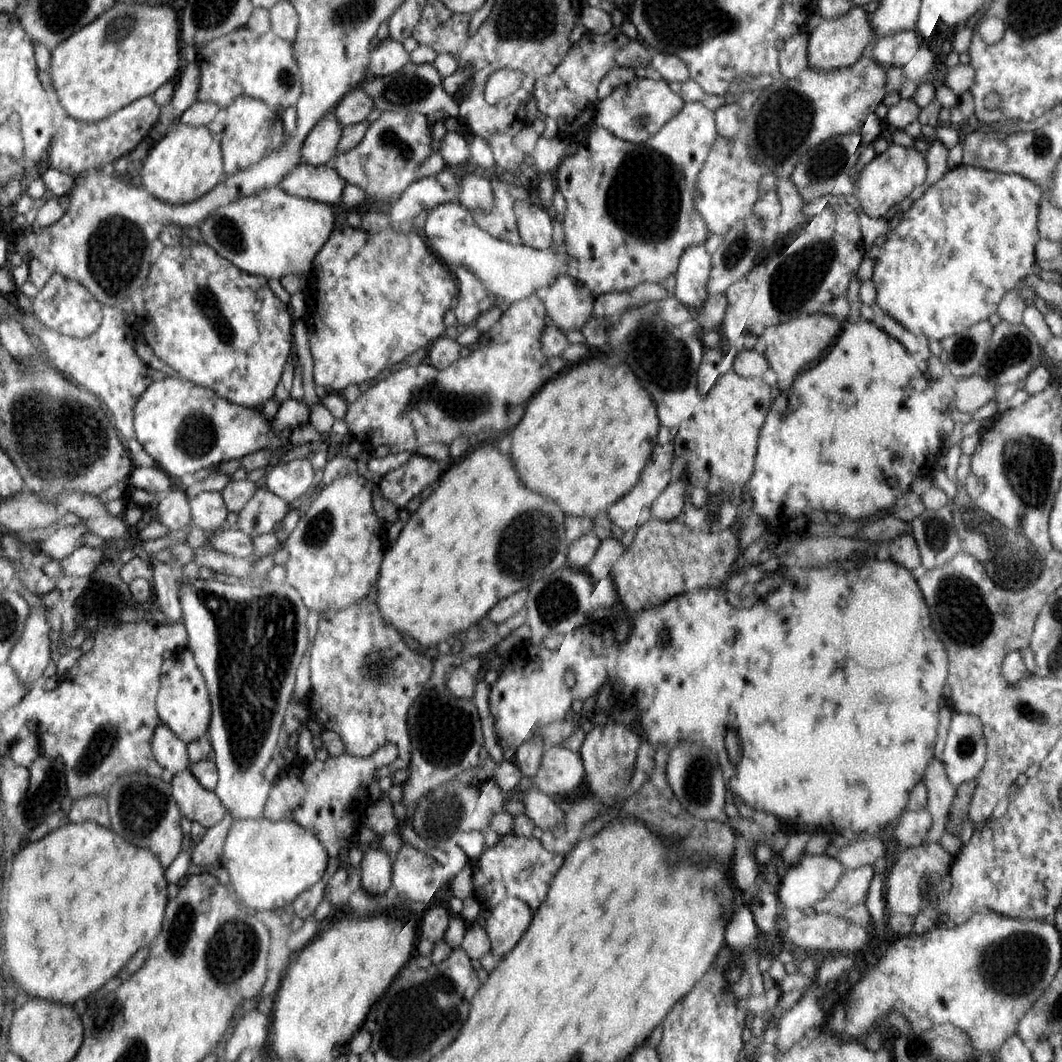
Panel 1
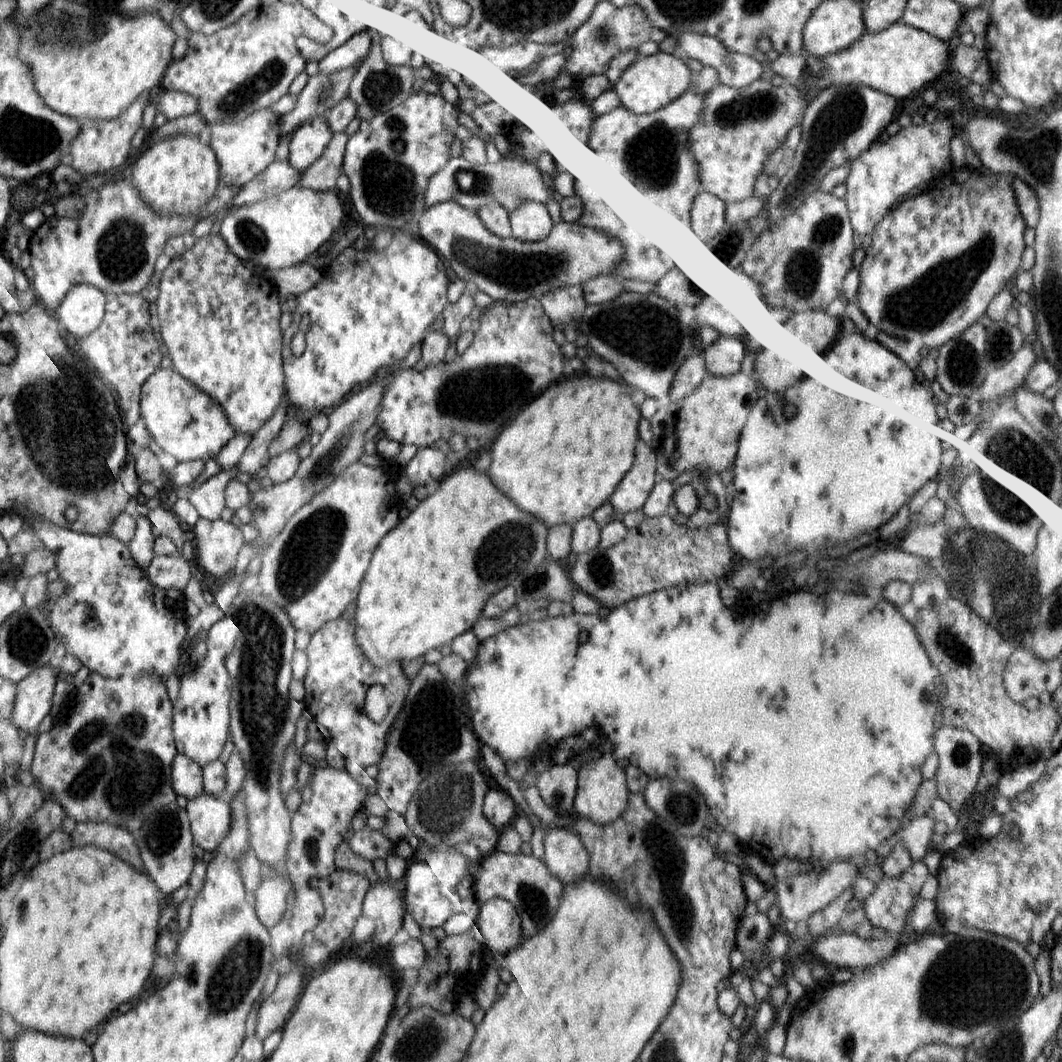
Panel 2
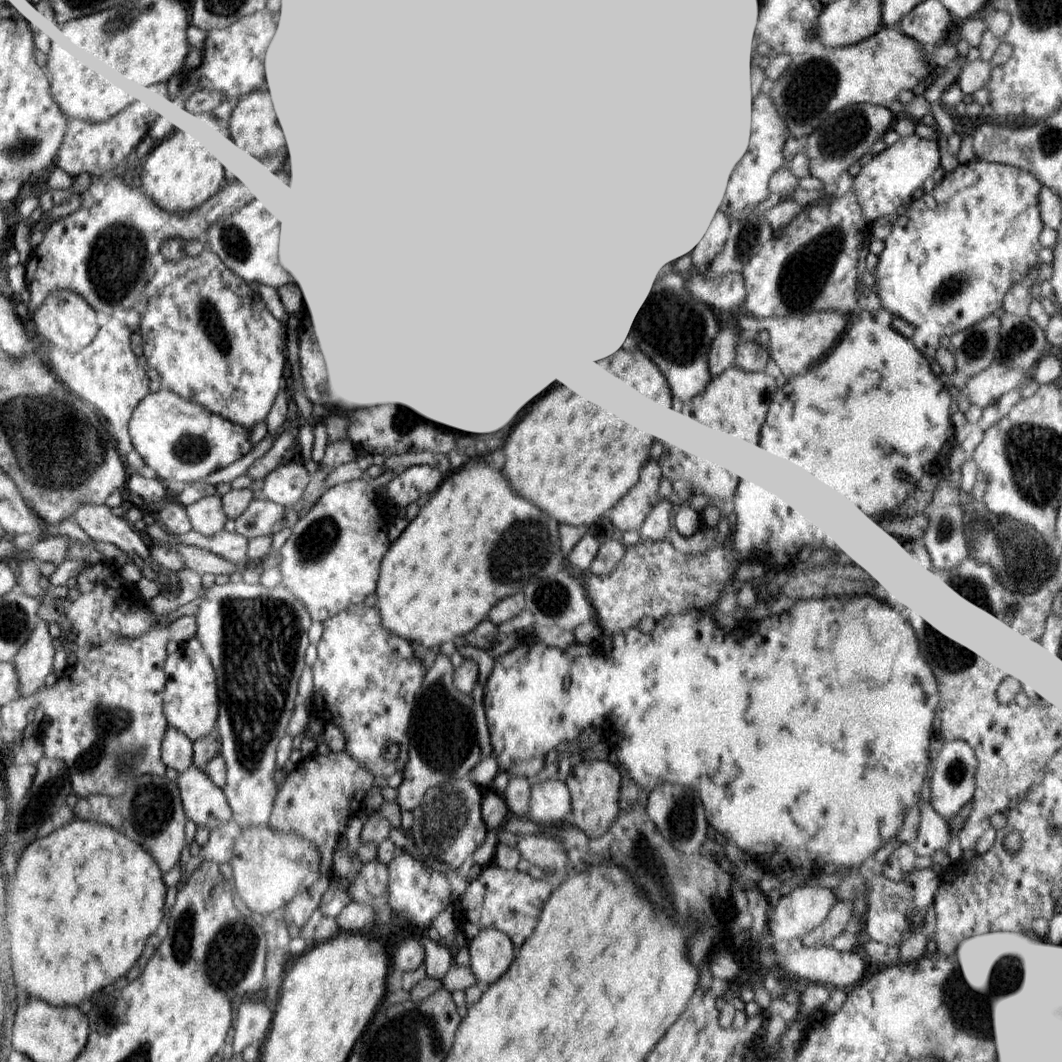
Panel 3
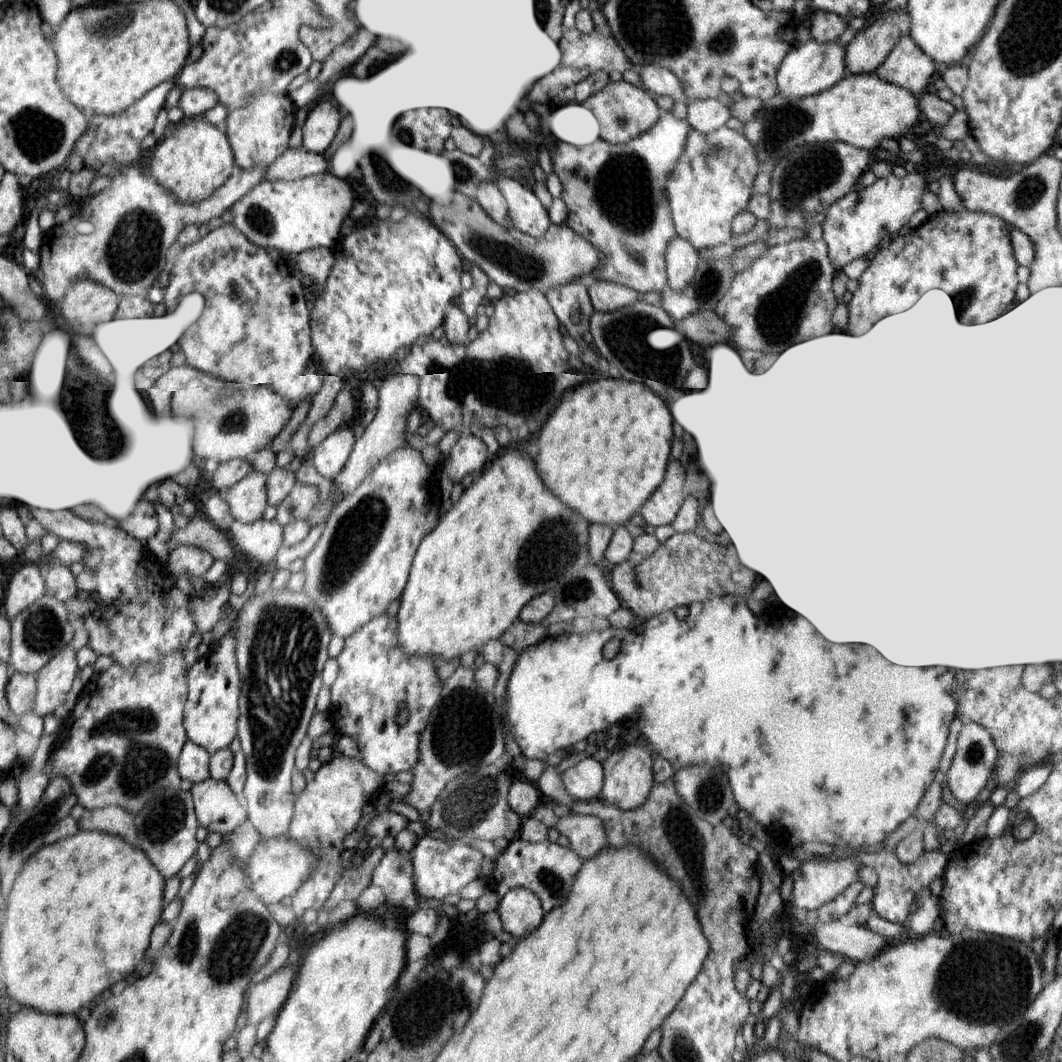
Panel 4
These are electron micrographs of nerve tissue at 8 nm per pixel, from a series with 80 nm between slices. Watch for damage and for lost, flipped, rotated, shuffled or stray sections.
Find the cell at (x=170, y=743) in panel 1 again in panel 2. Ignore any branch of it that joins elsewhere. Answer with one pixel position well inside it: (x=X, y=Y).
(x=189, y=782)

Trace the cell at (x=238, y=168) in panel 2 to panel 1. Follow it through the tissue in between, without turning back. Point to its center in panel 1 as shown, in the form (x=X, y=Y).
(x=250, y=135)

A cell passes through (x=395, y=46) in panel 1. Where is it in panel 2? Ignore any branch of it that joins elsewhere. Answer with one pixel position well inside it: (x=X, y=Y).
(x=398, y=48)

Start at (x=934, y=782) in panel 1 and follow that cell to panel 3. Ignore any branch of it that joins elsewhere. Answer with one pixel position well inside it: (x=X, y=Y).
(x=933, y=835)

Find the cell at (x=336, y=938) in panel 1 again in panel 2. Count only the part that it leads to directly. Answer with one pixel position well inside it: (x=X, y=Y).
(x=329, y=1039)

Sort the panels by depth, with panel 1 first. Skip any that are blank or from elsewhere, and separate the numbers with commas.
1, 3, 4, 2

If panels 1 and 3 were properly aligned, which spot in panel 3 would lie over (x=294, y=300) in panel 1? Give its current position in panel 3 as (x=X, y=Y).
(x=287, y=310)

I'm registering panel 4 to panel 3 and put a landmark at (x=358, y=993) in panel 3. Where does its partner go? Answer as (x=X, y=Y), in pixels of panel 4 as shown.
(x=379, y=962)

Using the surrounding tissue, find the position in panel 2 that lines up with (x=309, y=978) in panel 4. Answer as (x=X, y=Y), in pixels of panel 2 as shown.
(x=305, y=1003)

